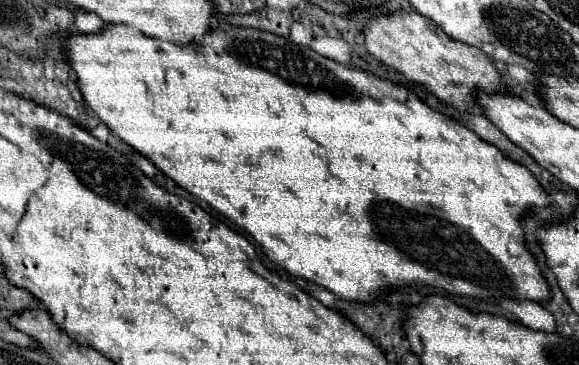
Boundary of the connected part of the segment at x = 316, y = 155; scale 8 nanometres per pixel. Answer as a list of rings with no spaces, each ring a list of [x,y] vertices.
[[[109,25],[101,33],[71,35],[65,45],[71,67],[79,77],[77,85],[83,93],[85,105],[103,123],[107,123],[115,135],[151,159],[177,185],[207,201],[227,219],[235,219],[235,223],[251,233],[251,237],[263,247],[265,255],[277,265],[285,267],[291,275],[313,281],[341,299],[361,303],[371,303],[373,299],[385,295],[391,287],[409,287],[417,283],[473,299],[525,299],[535,303],[551,299],[551,289],[537,265],[535,255],[525,247],[521,229],[521,219],[525,215],[537,213],[551,203],[545,189],[537,183],[535,175],[525,165],[509,159],[495,145],[483,141],[477,137],[477,133],[459,121],[431,109],[407,87],[379,79],[369,71],[341,65],[285,37],[247,27],[215,25],[205,35],[205,43],[201,47],[193,43],[189,47],[179,47],[171,41],[145,37],[141,31],[129,25]]]

